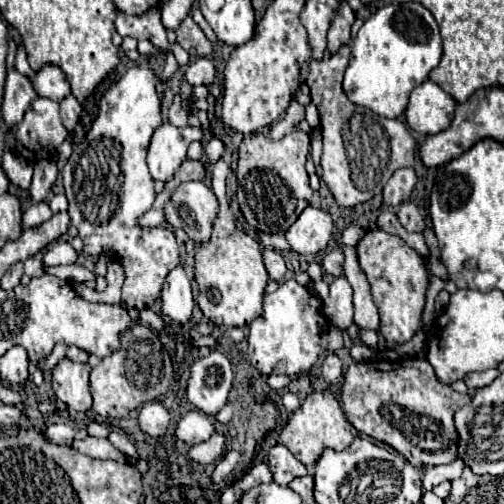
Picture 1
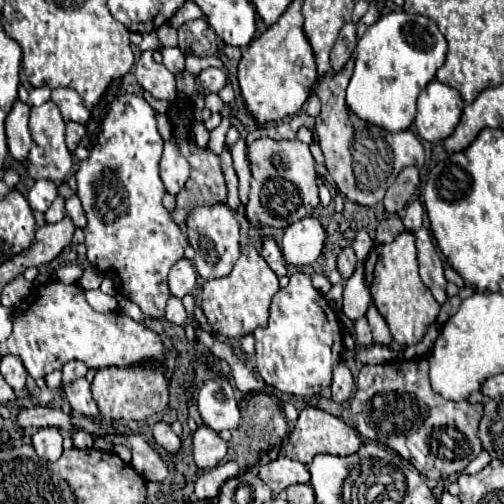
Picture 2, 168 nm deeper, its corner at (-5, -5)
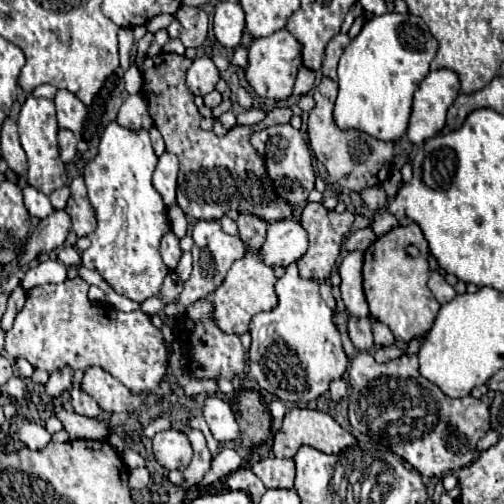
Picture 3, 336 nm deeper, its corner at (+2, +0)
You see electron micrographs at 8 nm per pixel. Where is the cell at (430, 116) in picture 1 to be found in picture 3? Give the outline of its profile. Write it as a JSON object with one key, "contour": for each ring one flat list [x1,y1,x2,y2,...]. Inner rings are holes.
{"contour":[[451,69,431,71,417,87,407,129,411,143,419,145,445,127,445,115,459,95,459,77]]}

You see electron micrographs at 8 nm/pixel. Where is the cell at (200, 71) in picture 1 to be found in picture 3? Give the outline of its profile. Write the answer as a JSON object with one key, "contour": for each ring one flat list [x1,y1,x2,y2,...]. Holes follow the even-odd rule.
{"contour":[[203,55,203,57,197,57,193,59,193,65,185,71,185,83,187,83,187,89,193,93,193,95,207,95,215,89,215,83,219,81,219,71,213,63,211,57]]}

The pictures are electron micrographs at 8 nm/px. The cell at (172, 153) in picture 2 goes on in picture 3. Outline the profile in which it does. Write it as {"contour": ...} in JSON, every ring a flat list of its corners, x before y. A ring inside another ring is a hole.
{"contour":[[163,153,159,157,159,163,153,173,153,187,163,197,165,207,173,207,175,201,175,189,177,189,177,173,179,173,179,159,173,153]]}

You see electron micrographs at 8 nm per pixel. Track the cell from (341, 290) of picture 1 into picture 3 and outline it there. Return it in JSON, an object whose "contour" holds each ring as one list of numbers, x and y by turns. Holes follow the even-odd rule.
{"contour":[[361,251,347,253,347,257,341,261,341,267,339,267,341,299,347,307,347,311,355,317,367,317,369,315,365,293,363,293,361,267,363,267,363,253]]}

